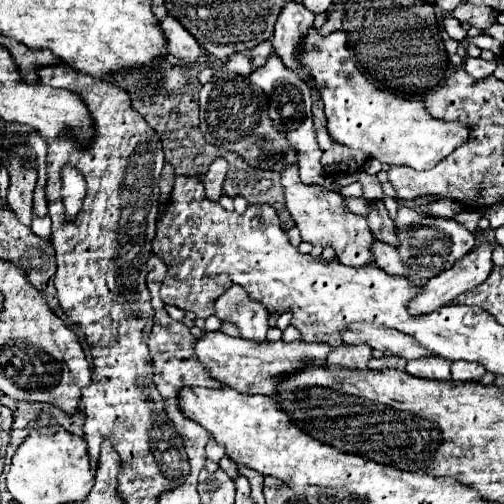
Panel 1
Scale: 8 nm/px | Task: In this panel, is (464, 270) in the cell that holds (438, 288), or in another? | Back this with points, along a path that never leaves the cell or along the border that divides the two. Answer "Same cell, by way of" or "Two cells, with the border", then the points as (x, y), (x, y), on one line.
Same cell, by way of (452, 283)

